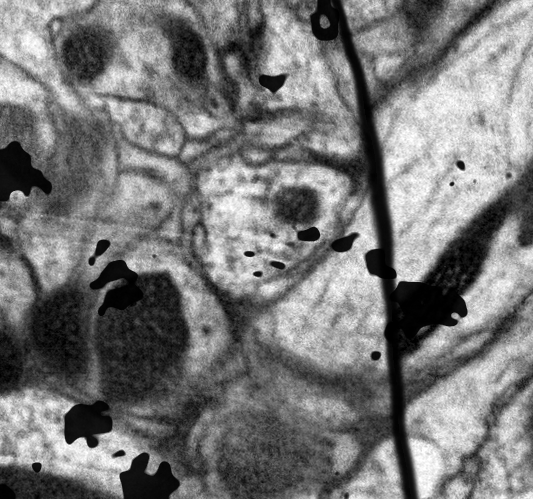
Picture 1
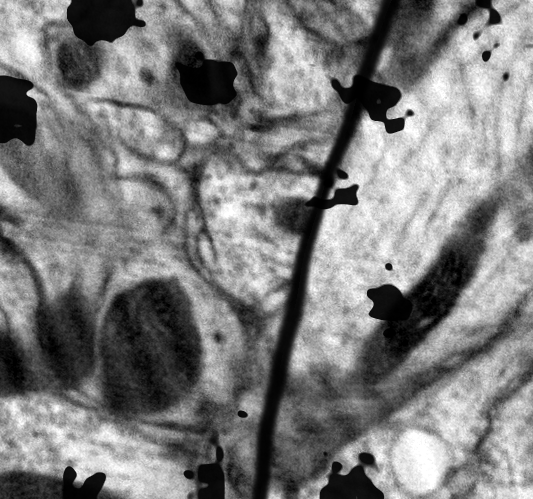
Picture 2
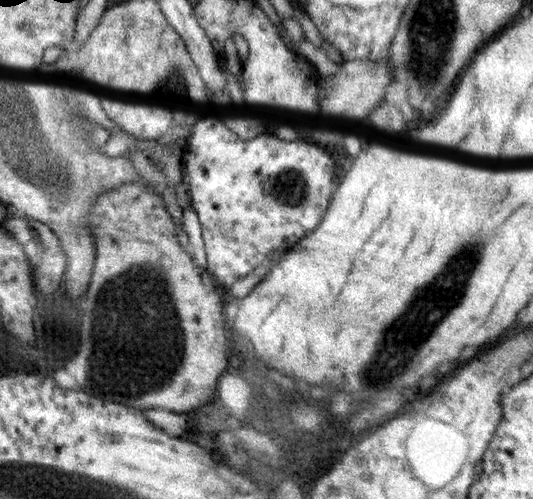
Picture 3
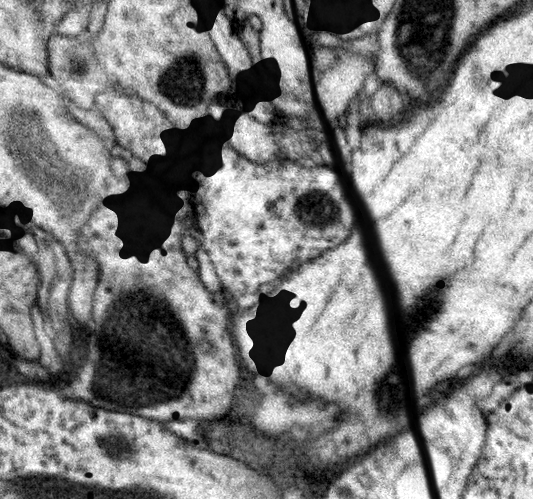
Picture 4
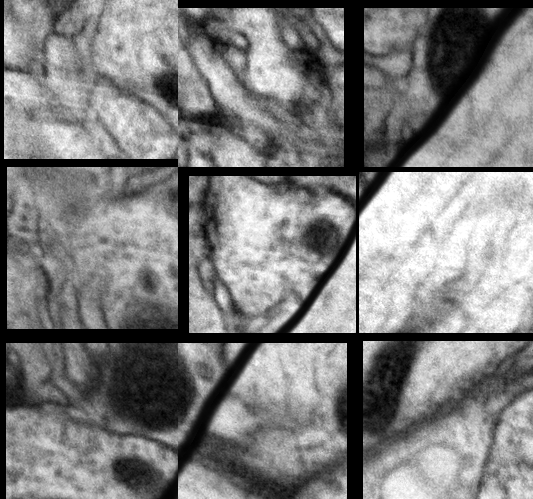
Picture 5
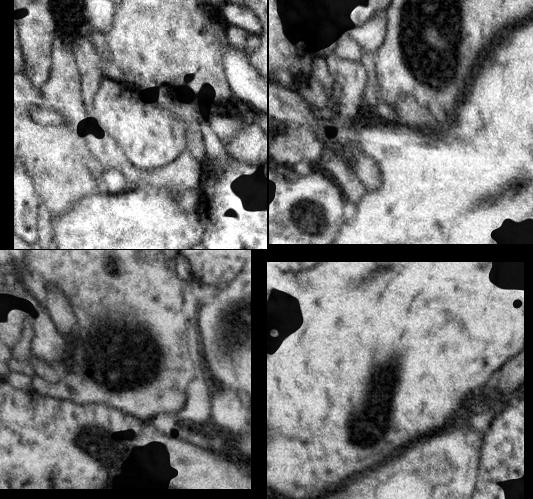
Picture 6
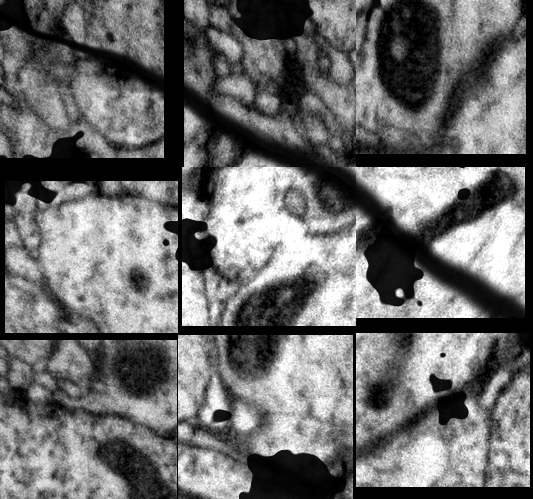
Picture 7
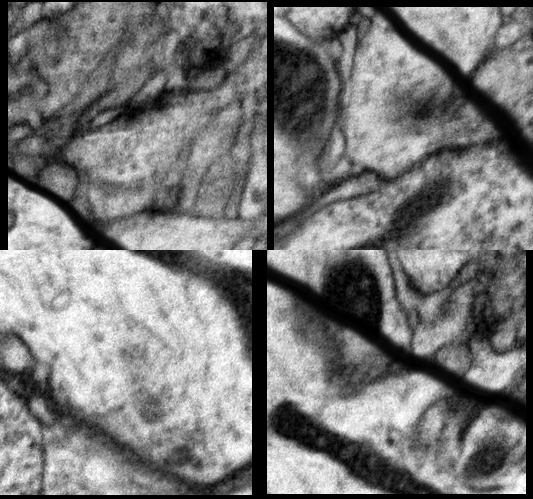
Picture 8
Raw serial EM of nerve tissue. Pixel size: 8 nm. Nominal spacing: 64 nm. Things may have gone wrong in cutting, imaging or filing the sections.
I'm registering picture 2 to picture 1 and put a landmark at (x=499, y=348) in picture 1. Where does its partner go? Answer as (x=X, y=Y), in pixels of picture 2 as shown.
(x=502, y=343)

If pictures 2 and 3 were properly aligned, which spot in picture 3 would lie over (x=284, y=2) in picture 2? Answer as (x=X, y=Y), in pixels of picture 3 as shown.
(x=265, y=17)

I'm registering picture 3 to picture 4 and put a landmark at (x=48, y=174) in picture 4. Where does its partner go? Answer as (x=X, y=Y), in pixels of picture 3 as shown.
(x=37, y=164)

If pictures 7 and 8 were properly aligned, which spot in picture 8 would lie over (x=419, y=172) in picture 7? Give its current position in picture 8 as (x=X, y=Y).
(x=362, y=394)

